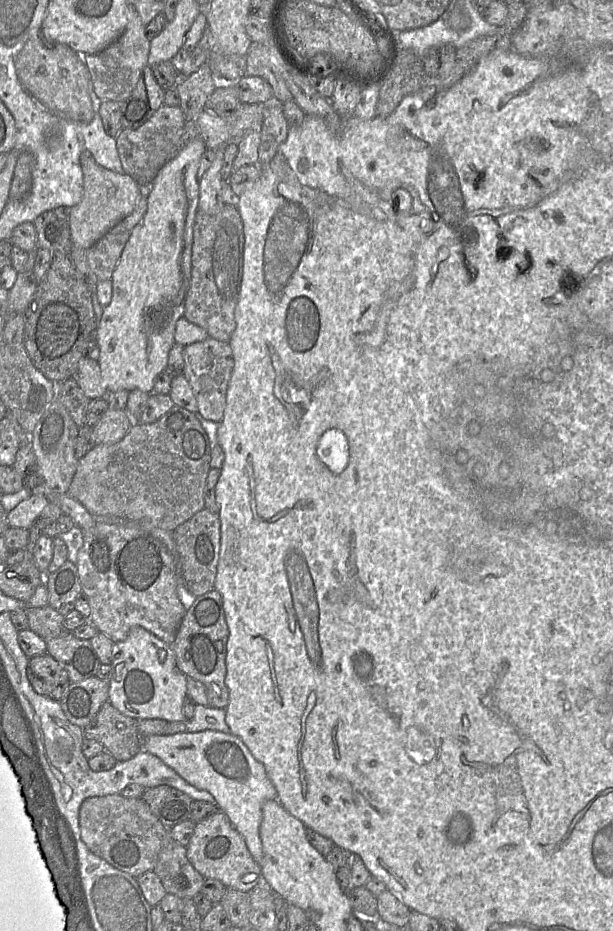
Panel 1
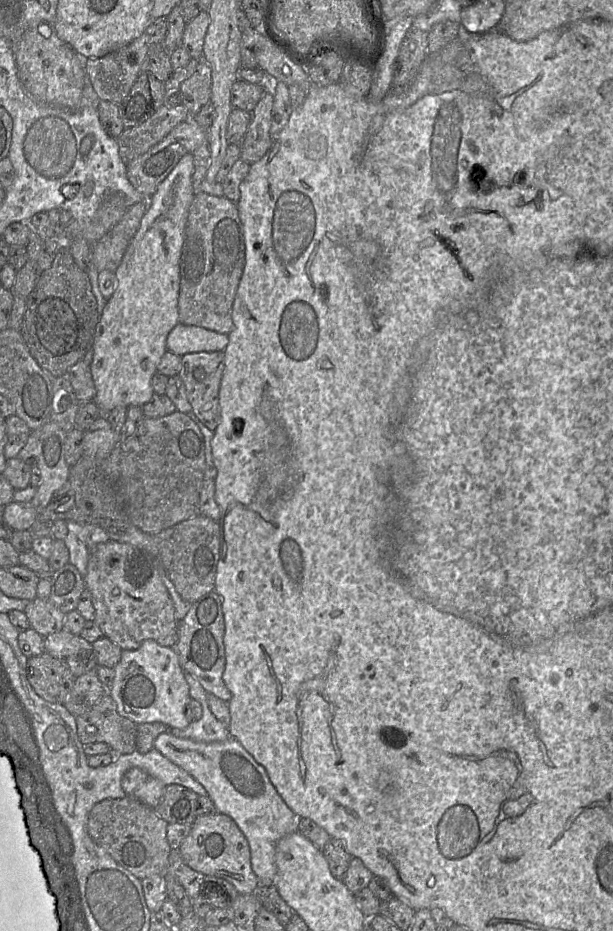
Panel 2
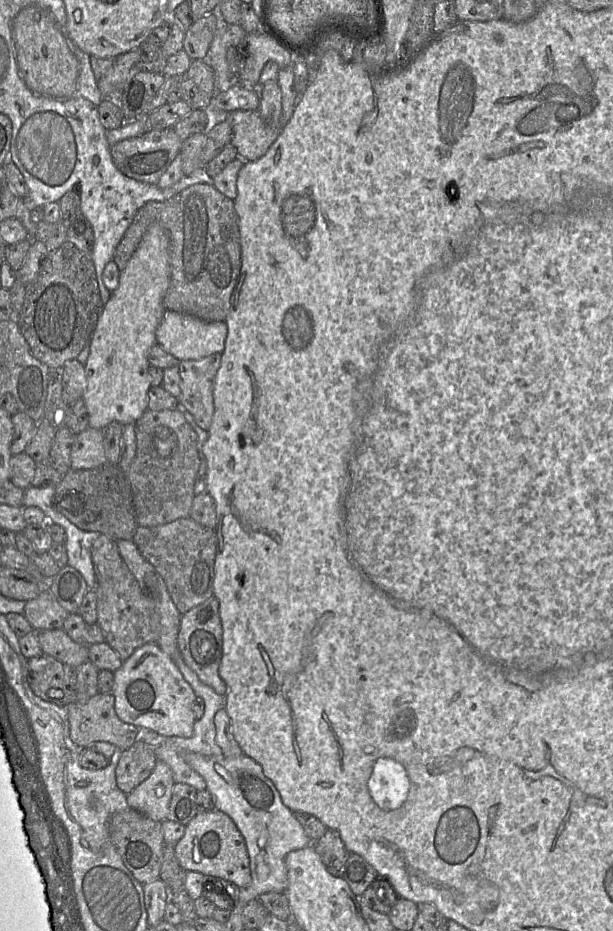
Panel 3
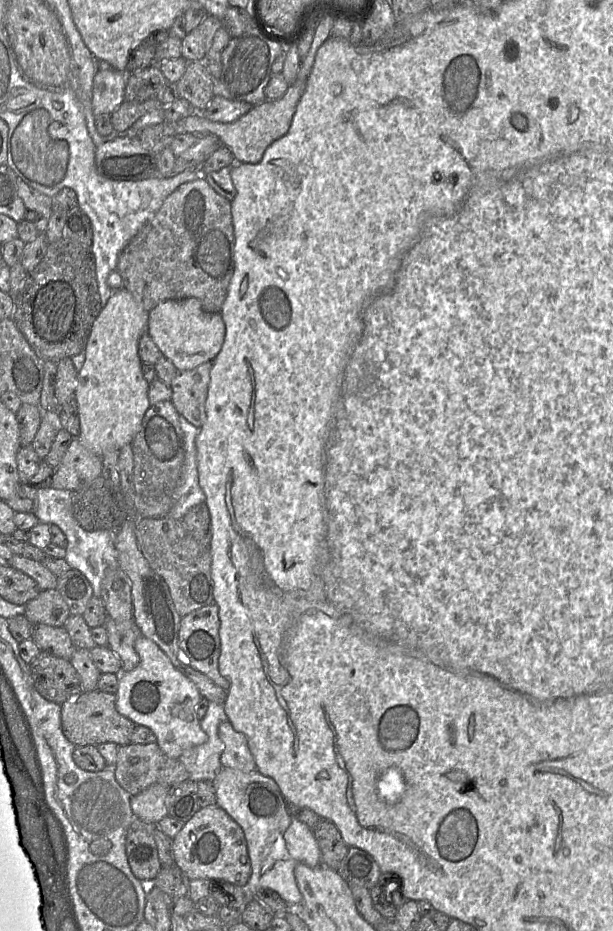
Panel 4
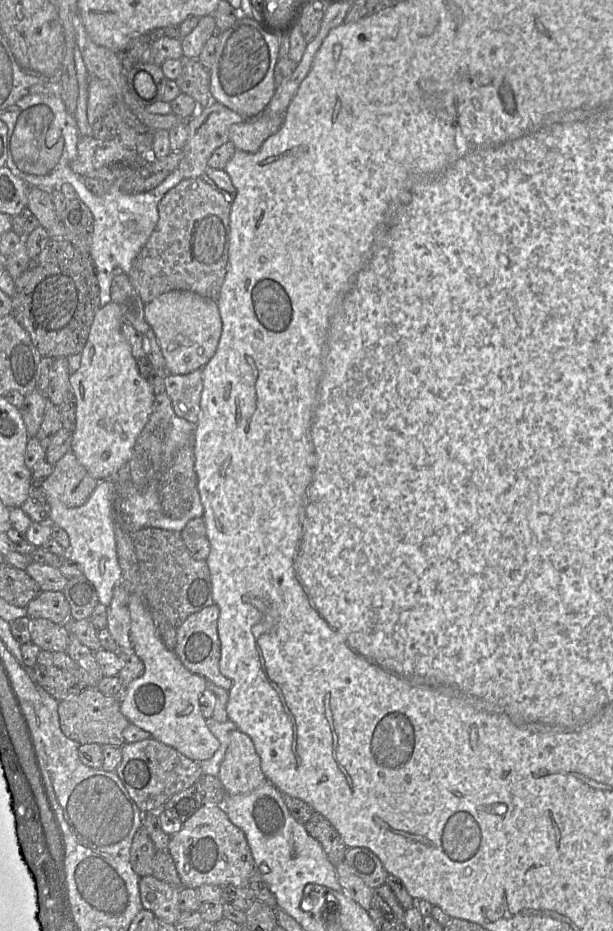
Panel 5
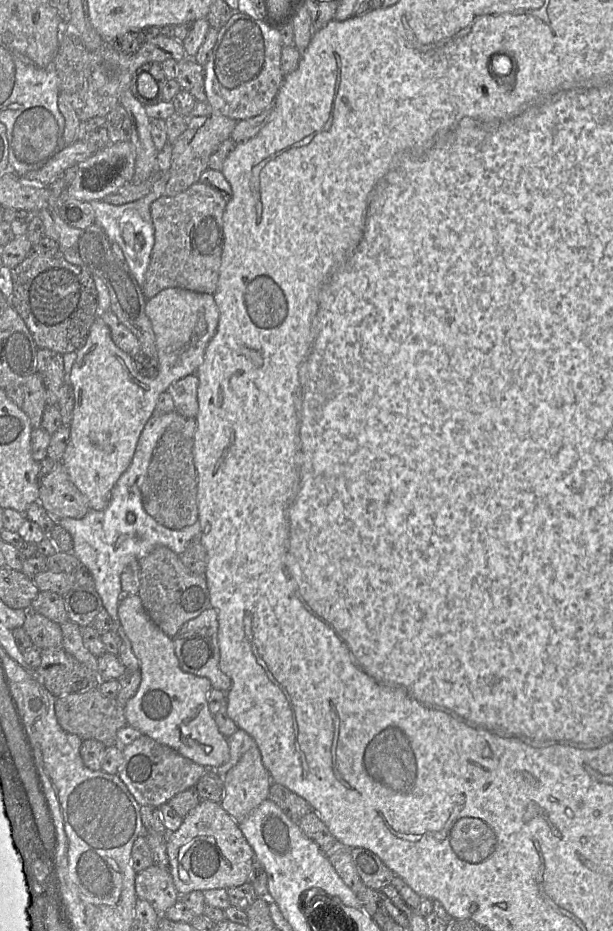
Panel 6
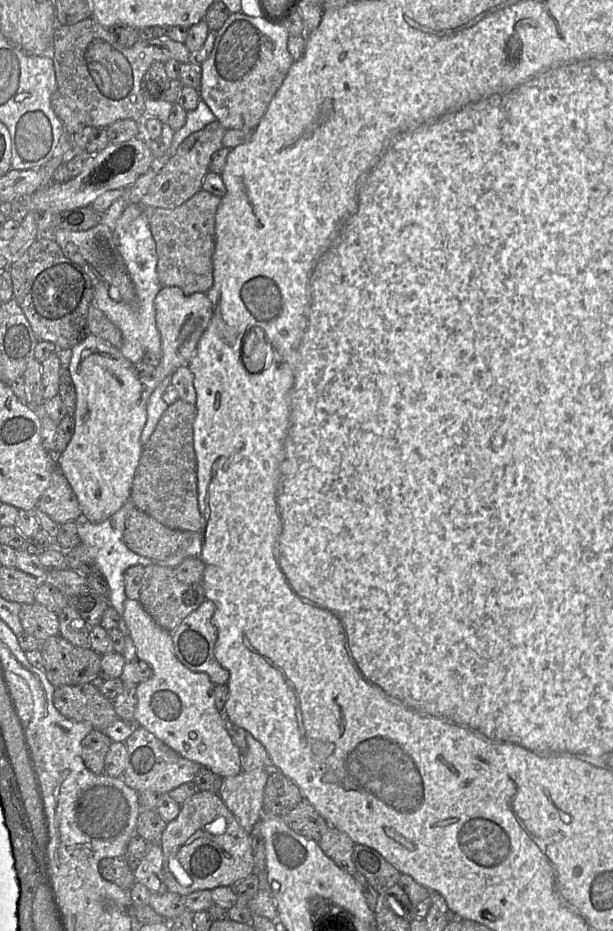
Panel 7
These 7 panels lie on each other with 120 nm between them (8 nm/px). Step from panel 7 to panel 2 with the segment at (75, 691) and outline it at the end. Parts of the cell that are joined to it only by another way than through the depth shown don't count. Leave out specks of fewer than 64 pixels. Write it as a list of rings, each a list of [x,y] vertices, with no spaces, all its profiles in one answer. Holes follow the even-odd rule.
[[[104,694],[85,714],[76,717],[77,734],[83,745],[106,743],[113,754],[131,754],[137,748],[139,724],[121,716],[116,702]]]

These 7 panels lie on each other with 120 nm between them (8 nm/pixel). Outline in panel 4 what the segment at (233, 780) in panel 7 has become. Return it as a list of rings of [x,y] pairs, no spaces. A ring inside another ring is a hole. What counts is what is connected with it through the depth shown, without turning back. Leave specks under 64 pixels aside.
[[[229,720],[222,722],[218,735],[225,744],[220,761],[223,767],[242,772],[256,770],[256,763],[244,734],[237,732]]]

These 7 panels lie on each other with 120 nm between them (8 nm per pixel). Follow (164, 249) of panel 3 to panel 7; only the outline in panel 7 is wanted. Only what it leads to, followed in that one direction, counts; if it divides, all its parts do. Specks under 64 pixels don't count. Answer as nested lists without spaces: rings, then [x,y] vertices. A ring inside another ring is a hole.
[[[92,334],[87,335],[82,342],[72,348],[68,370],[76,390],[76,407],[73,413],[75,427],[68,446],[61,454],[57,455],[57,467],[71,485],[77,497],[82,510],[82,518],[92,523],[100,523],[116,513],[130,499],[133,479],[143,450],[140,437],[147,421],[147,402],[155,389],[152,389],[152,386],[143,381],[143,378],[138,375],[135,364],[126,359],[119,349]]]

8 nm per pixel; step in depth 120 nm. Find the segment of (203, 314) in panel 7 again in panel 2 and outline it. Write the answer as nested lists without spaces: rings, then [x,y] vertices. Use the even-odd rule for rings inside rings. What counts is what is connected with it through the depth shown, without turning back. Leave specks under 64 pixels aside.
[[[180,321],[169,332],[167,350],[183,356],[194,352],[224,351],[228,345],[228,334],[218,333],[204,327],[187,325]]]

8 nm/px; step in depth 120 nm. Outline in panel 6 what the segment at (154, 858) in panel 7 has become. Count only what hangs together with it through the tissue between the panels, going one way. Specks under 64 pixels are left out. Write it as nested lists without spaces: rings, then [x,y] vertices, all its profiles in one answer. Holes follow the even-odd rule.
[[[157,864],[137,873],[135,890],[138,898],[149,902],[159,915],[164,915],[180,896],[169,869]]]

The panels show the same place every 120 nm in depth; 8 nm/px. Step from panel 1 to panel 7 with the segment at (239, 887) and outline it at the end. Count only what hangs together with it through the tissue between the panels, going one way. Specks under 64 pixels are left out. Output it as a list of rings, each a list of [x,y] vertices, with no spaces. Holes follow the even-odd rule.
[[[198,791],[187,799],[179,815],[167,823],[161,848],[166,889],[182,897],[199,890],[233,887],[254,873],[250,834],[217,793]]]

